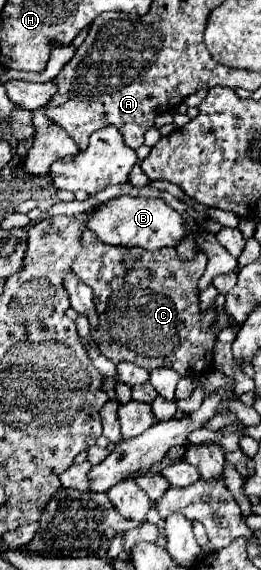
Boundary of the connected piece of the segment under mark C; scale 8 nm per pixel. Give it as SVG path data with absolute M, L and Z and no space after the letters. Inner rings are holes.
M88 237L86 241L88 245L84 245L84 251L72 263L72 271L94 289L94 305L100 325L92 331L92 337L100 345L100 353L108 357L114 365L118 365L120 361L130 361L148 371L166 365L178 371L182 377L210 371L216 339L216 335L210 331L210 325L216 313L214 305L210 307L210 313L200 313L198 301L198 279L206 271L208 255L200 251L194 261L184 261L178 257L174 247L144 253L142 247L114 247L102 243L96 237Z

